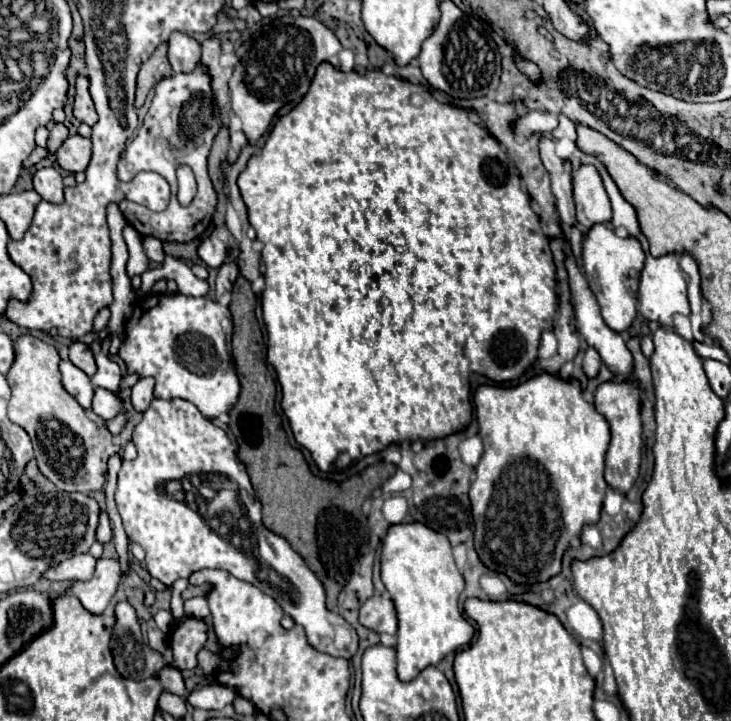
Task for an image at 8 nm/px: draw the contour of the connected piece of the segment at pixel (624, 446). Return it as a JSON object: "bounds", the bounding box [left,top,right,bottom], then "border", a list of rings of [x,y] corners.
{"bounds":[595,382,643,494],"border":[[[605,382],[595,392],[595,408],[605,416],[611,430],[611,442],[605,456],[605,480],[609,488],[627,494],[639,476],[641,464],[641,442],[643,442],[643,426],[641,426],[641,404],[639,404],[639,388],[637,382]]]}

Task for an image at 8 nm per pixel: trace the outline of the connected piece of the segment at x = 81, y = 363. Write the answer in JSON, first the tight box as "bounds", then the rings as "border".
{"bounds":[69,342,97,376],"border":[[[73,342],[73,344],[69,346],[69,360],[71,360],[79,370],[83,370],[87,376],[93,376],[95,370],[97,370],[95,358],[93,358],[91,350],[89,350],[85,344],[81,344],[81,342]]]}

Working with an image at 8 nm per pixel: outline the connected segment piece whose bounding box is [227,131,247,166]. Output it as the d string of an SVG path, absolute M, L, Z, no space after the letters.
M241 131L230 134L230 147L227 156L227 165L232 165L237 159L241 149L247 144L246 136Z

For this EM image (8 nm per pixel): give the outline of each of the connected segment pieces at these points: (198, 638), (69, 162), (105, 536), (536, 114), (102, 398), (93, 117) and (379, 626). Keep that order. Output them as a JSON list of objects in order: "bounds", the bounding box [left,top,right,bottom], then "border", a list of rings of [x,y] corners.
[{"bounds":[169,618,207,670],"border":[[[189,618],[185,620],[183,624],[175,624],[169,632],[169,646],[173,650],[173,666],[179,668],[179,670],[193,670],[197,666],[197,652],[205,646],[205,640],[207,640],[207,626],[203,620],[197,620],[197,618]]]},{"bounds":[57,136,91,172],"border":[[[69,136],[57,150],[57,162],[65,172],[83,172],[91,160],[91,138]]]},{"bounds":[97,510,113,544],"border":[[[101,510],[99,528],[97,528],[97,540],[99,540],[101,544],[105,544],[105,542],[111,540],[111,536],[113,536],[113,532],[111,532],[111,526],[109,526],[109,516],[107,516],[105,510]]]},{"bounds":[511,110,557,136],"border":[[[533,110],[533,112],[527,112],[527,116],[519,116],[519,120],[515,120],[515,124],[511,124],[511,128],[515,128],[515,132],[519,132],[519,136],[553,132],[557,128],[557,118],[547,112]]]},{"bounds":[91,388,123,420],"border":[[[95,388],[91,408],[103,420],[111,420],[111,418],[115,418],[117,414],[123,412],[123,400],[115,392],[109,392],[105,388]]]},{"bounds":[73,74,97,126],"border":[[[85,74],[77,76],[75,82],[75,104],[73,104],[73,114],[77,120],[87,122],[89,126],[93,126],[97,122],[97,112],[93,106],[93,100],[89,96],[89,78]]]},{"bounds":[359,596,397,634],"border":[[[387,596],[369,598],[359,610],[359,622],[377,634],[395,634],[397,614],[393,602]]]}]

